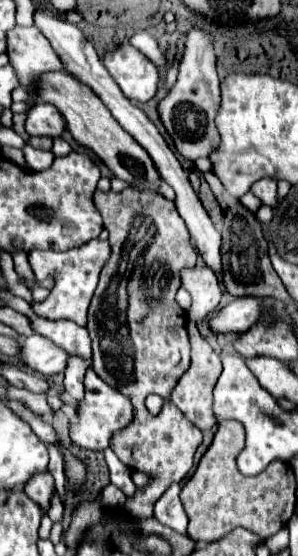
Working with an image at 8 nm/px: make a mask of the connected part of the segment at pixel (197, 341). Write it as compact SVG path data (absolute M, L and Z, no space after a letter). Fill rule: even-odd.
M189 322L187 330L189 330L189 340L191 340L191 368L183 374L183 378L180 378L177 386L175 386L175 390L171 394L171 402L195 426L199 426L199 430L209 430L215 424L215 416L211 412L211 398L213 398L211 392L213 392L213 386L221 374L221 360L219 360L219 354L209 346L209 342L199 334L197 324Z

